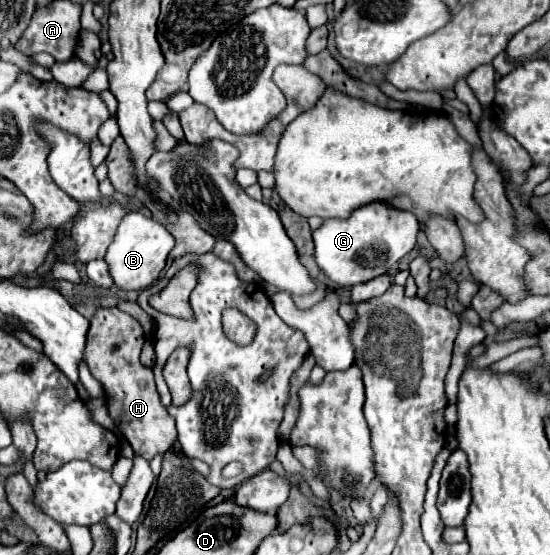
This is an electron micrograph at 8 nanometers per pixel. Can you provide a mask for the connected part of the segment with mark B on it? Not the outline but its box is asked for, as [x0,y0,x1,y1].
[104,212,174,290]

